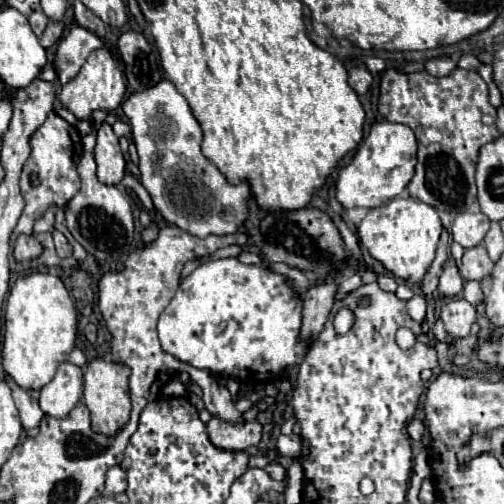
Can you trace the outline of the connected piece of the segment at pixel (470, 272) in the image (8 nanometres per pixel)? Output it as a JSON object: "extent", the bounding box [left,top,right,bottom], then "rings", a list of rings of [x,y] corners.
{"extent":[459,245,493,281],"rings":[[[483,245],[465,249],[463,259],[461,259],[461,267],[459,267],[459,273],[465,281],[467,279],[481,281],[485,275],[491,275],[491,271],[493,271],[493,261],[489,259],[487,249]]]}

